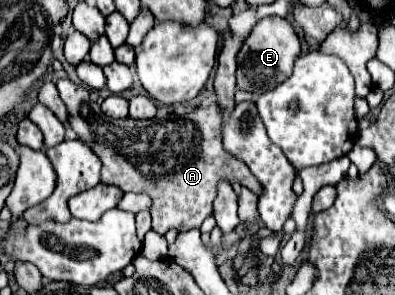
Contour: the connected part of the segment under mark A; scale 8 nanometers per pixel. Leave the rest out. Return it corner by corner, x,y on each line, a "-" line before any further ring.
68,78
58,80
58,92
68,108
68,122
70,128
78,134
78,140
82,140
86,146
92,148
92,152
102,160
102,182
118,186
124,192
142,192
152,198
152,230
158,234
166,234
168,230
186,232
192,228
200,228
200,224
212,216
212,202
218,192
218,182
238,182
246,188
250,188
254,194
258,194
258,180
246,170
244,162
238,162
238,158
230,158
222,150
222,110
216,102
212,102
206,108
194,108
186,112
184,116
174,114
170,106
158,106
156,118
150,120
110,120
102,114
100,106
90,102
90,92
84,86
78,86
70,82

